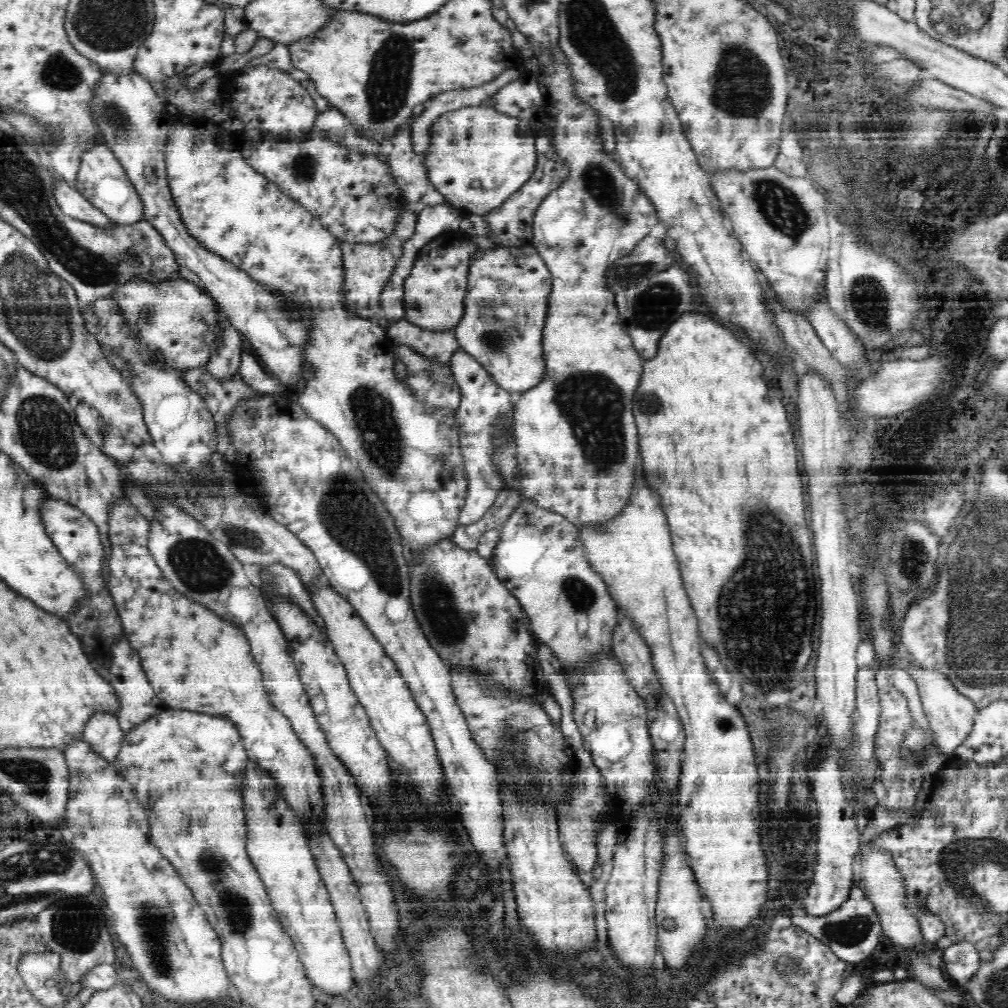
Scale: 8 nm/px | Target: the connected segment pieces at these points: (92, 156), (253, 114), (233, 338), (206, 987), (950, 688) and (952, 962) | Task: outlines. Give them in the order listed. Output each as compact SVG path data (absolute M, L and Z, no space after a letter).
M106 146L94 147L81 158L78 187L81 193L97 206L110 220L120 226L128 226L145 220L145 208L141 196L130 182L118 157Z
M265 65L240 70L234 76L239 83L229 93L228 101L232 103L234 117L243 122L244 128L280 134L284 142L301 143L310 138L318 111L309 92L294 77Z
M230 322L225 323L224 346L212 356L206 366L210 376L224 382L239 372L242 354L246 352L244 338Z
M82 740L70 745L64 754L69 764L71 787L64 827L73 834L72 846L85 856L93 869L96 885L102 890L107 904L107 912L112 912L112 918L116 920L114 934L130 955L133 968L140 972L142 980L154 992L180 1006L204 1000L228 1000L231 980L220 956L222 941L204 916L204 909L200 910L193 893L182 882L177 869L150 838L150 820L132 786L117 770L115 763L98 757Z
M924 669L924 672L914 676L914 680L918 684L923 710L937 747L942 754L952 757L956 748L964 743L964 739L972 730L977 713L976 705L970 698L960 694L954 683L942 672Z
M952 943L943 952L944 968L950 974L948 981L958 986L968 983L968 980L980 968L980 956L971 943Z

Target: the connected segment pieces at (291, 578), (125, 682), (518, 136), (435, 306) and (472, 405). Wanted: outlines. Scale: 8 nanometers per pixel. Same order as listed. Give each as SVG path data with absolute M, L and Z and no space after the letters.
M272 564L267 569L259 572L260 587L258 588L271 608L278 602L288 602L295 604L309 616L319 630L324 630L324 619L318 615L317 608L314 607L312 599L303 582L291 568L284 567L282 564Z
M126 636L119 638L119 641L112 646L110 654L112 655L112 662L110 662L110 666L106 670L106 676L110 684L113 685L114 691L117 692L118 699L121 700L121 708L116 717L119 720L121 729L125 734L128 734L138 724L146 722L151 716L163 713L169 707L165 706L164 702L156 696L148 677L146 677L146 673L144 673L140 657L132 649L132 645L130 645Z
M466 107L460 111L450 112L437 120L433 127L432 146L429 154L422 155L426 177L444 195L444 203L458 209L464 214L484 215L501 207L520 187L533 175L537 167L537 148L535 147L538 135L530 132L528 120L510 116L496 111L492 107Z
M456 234L456 246L454 240L442 238L442 235L428 241L428 244L418 251L416 264L403 285L403 308L407 321L425 331L453 331L465 315L469 268L474 259L480 258L481 253L482 250L472 240L462 240L462 234Z
M461 348L452 356L452 362L448 366L451 368L462 397L457 413L454 415L458 421L458 443L464 459L464 475L468 479L468 486L464 496L465 507L460 511L458 524L467 525L480 520L486 514L486 510L494 504L496 496L504 489L502 475L492 461L494 456L492 436L500 430L500 425L494 423L498 420L498 416L505 416L505 420L513 418L515 404L510 398L510 392L500 388L483 366Z

